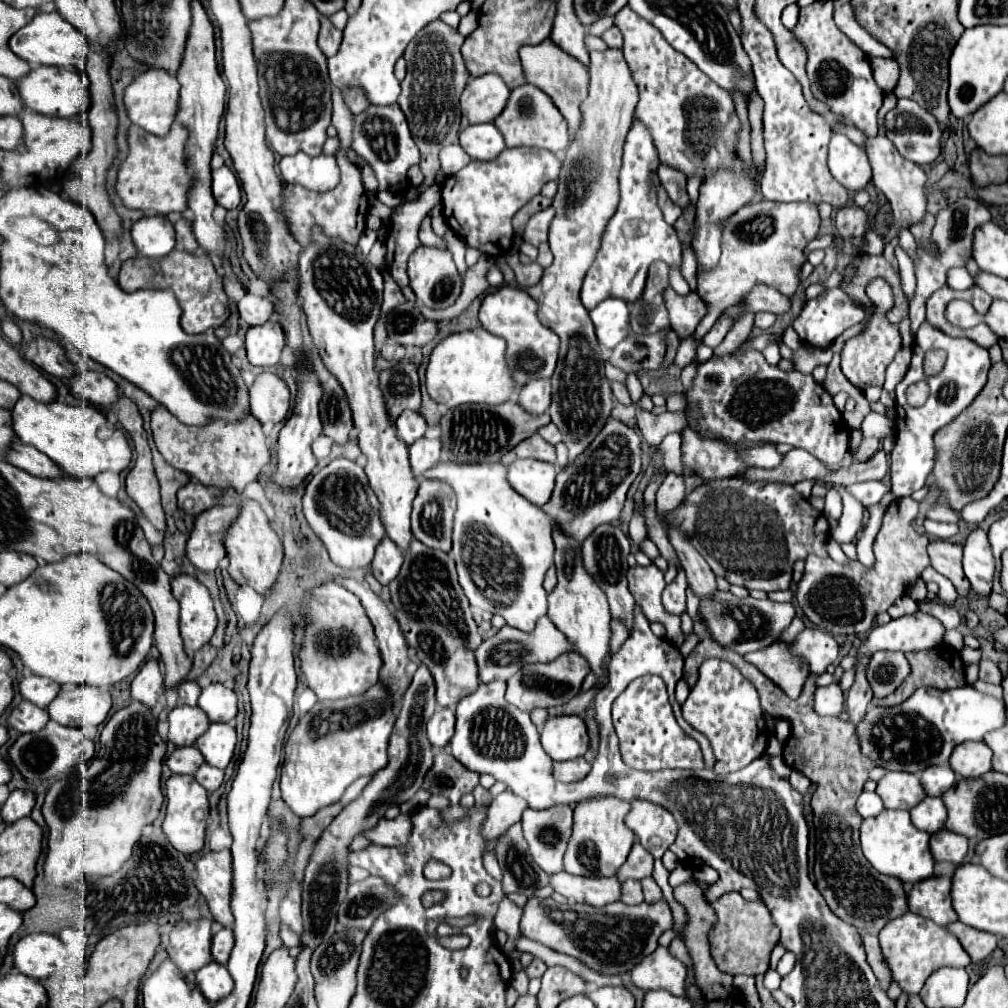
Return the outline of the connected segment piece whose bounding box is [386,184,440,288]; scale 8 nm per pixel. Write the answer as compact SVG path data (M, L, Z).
M434 184L434 200L430 196L422 196L414 202L402 202L392 212L390 240L394 244L394 256L386 264L388 264L388 272L392 274L392 278L400 288L410 284L406 274L406 262L410 254L420 246L420 240L418 240L420 222L430 212L430 208L438 204L438 200L440 200L440 186Z

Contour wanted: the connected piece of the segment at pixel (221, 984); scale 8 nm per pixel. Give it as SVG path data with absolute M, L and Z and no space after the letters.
M210 962L204 968L200 968L196 972L196 984L210 1004L216 1004L218 1000L226 998L234 988L230 972L218 962Z

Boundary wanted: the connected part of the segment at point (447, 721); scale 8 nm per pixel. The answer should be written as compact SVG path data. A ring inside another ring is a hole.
M440 708L434 712L434 716L428 722L428 740L434 748L446 748L450 738L454 736L454 710L452 708Z

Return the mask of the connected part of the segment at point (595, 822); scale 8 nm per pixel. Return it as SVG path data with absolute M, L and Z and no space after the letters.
M594 798L580 802L574 808L574 828L564 856L564 870L576 876L614 876L626 862L626 856L634 844L634 834L626 828L624 816L630 810L630 802L618 798Z

